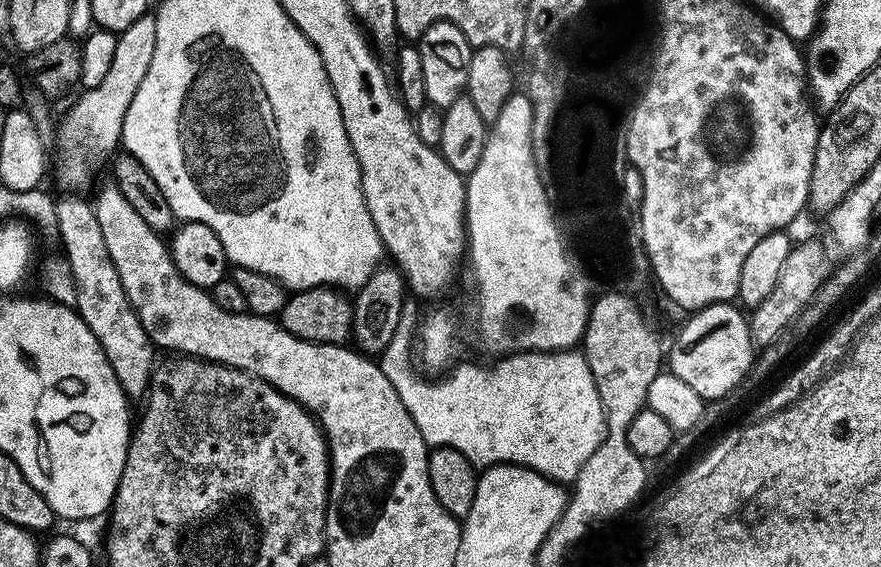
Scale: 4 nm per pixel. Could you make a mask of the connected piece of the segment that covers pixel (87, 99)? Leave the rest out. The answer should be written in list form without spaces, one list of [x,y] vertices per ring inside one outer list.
[[[145,14],[138,18],[138,22],[134,22],[134,26],[126,26],[126,30],[117,35],[114,59],[110,62],[106,78],[102,78],[97,88],[81,91],[76,105],[64,121],[59,121],[60,180],[68,187],[65,189],[80,190],[76,188],[86,187],[92,180],[92,169],[96,163],[104,159],[107,161],[121,147],[122,122],[126,120],[130,102],[134,102],[134,94],[138,94],[138,86],[142,86],[142,78],[146,78],[146,70],[150,70],[150,62],[154,62],[155,41],[155,15]]]

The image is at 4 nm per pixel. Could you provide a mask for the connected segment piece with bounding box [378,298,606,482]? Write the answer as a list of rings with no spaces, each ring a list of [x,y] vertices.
[[[405,299],[392,345],[382,353],[378,363],[382,374],[390,378],[390,386],[398,390],[402,406],[406,406],[410,418],[414,418],[414,426],[418,426],[418,434],[422,434],[429,449],[458,450],[458,454],[468,459],[477,470],[491,468],[494,464],[521,464],[523,468],[532,468],[542,474],[547,480],[575,481],[586,458],[598,450],[606,435],[604,407],[598,398],[598,386],[583,351],[517,352],[511,357],[512,368],[480,368],[476,372],[474,365],[464,364],[460,368],[460,380],[431,384],[423,380],[412,365],[414,341],[422,319],[422,311],[415,303],[419,304],[415,299]]]

